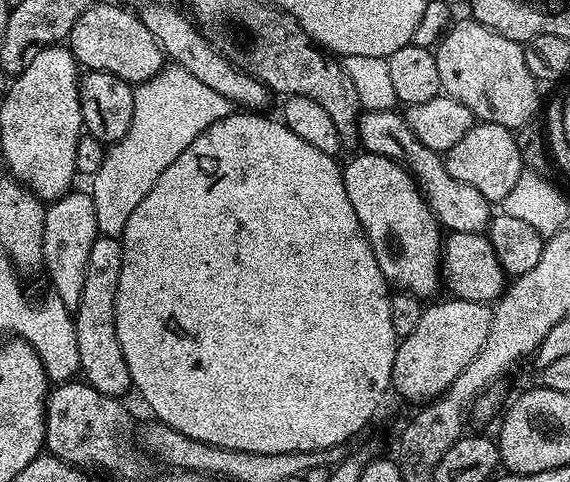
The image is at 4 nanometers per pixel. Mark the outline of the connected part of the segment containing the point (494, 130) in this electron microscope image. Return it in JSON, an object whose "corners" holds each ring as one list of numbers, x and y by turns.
{"corners":[[475,122,468,134,464,134,452,150,445,152,444,159,448,174,456,178,456,182,468,182,468,186,480,190,480,194,491,202,501,202,524,171,515,133,499,124]]}

